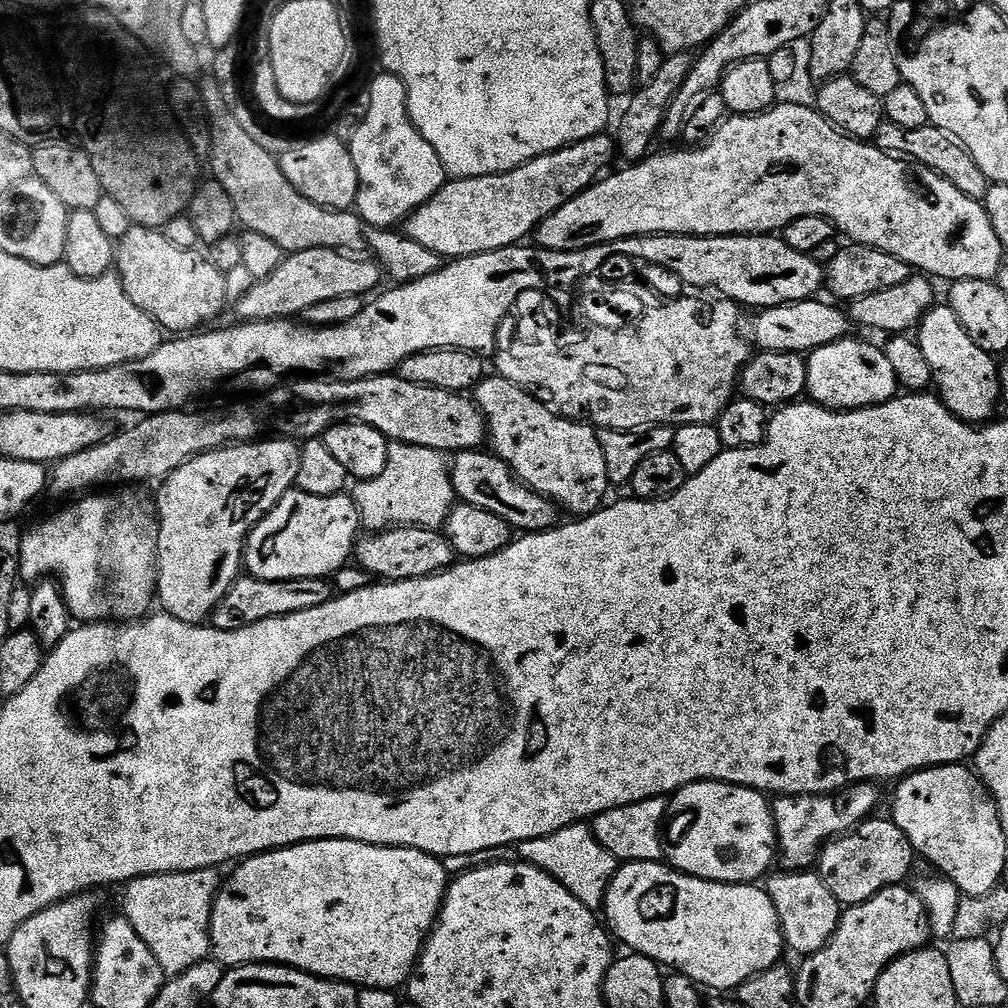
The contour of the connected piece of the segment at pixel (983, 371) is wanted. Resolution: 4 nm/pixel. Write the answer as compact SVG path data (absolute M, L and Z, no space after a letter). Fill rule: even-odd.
M944 302L937 303L924 315L918 325L919 332L918 343L934 374L934 388L940 401L959 420L967 420L969 424L979 426L991 421L997 415L996 404L1001 403L997 357L982 350L982 346L978 346L978 342L974 342L974 338L962 330L958 314L954 314L954 310Z

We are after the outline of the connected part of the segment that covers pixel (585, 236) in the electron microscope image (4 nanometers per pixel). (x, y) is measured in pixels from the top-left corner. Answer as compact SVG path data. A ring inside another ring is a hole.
M777 103L768 109L767 112L760 112L757 116L729 115L724 123L712 133L711 140L699 145L688 146L683 149L685 152L660 152L649 154L639 162L629 163L628 168L621 172L613 171L613 176L605 175L596 181L591 188L585 192L579 192L570 202L566 202L550 218L541 222L540 227L534 233L534 240L537 245L546 250L555 252L577 252L583 248L593 248L599 244L609 244L615 240L629 240L631 236L758 236L761 234L776 234L784 229L790 222L807 216L825 216L833 224L837 233L845 232L847 238L853 244L865 244L871 248L882 250L886 254L894 254L894 258L902 258L917 273L927 274L937 281L948 280L990 280L995 281L1000 269L1005 267L1006 250L990 222L988 212L983 203L958 190L946 178L942 178L937 172L929 168L920 168L920 185L908 177L905 161L883 152L876 148L875 143L855 140L853 136L846 136L839 128L836 128L827 118L824 117L815 107L807 108L804 104L783 104Z

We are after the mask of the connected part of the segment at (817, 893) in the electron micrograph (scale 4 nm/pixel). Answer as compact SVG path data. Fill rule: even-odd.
M780 870L769 875L766 880L766 891L774 902L774 910L778 910L778 918L782 926L785 945L807 958L814 955L838 930L842 906L830 890L826 890L826 882L815 871L790 872Z

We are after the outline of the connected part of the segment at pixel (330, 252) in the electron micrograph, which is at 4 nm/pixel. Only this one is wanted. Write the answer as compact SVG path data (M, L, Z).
M334 248L293 252L285 255L284 261L272 274L255 281L250 290L246 290L246 294L242 294L242 298L235 301L235 319L240 322L287 320L299 317L306 310L310 310L310 306L318 306L318 302L330 302L330 298L364 298L381 287L380 276L382 277L382 269L372 258L361 258Z

